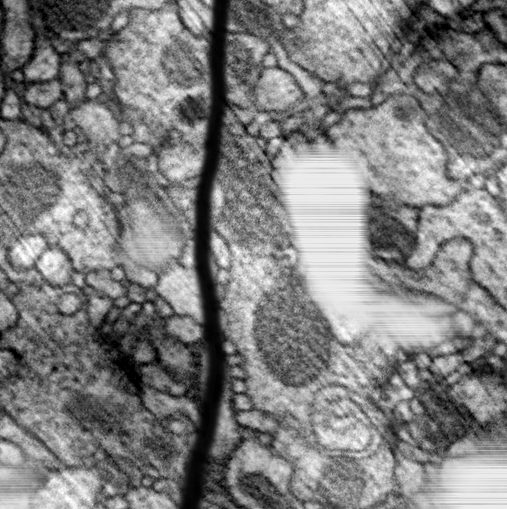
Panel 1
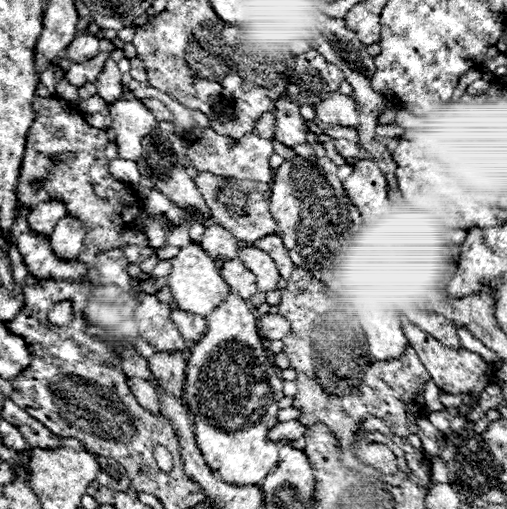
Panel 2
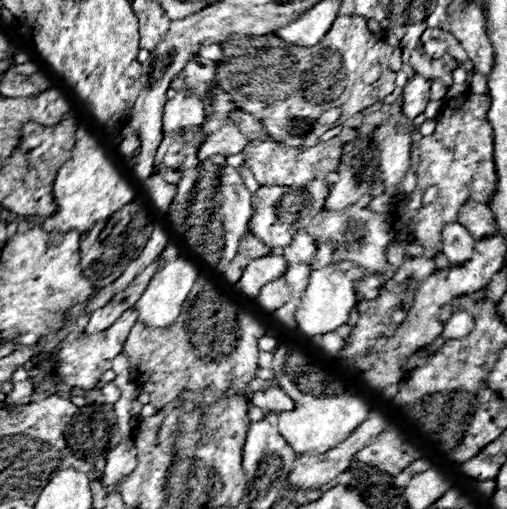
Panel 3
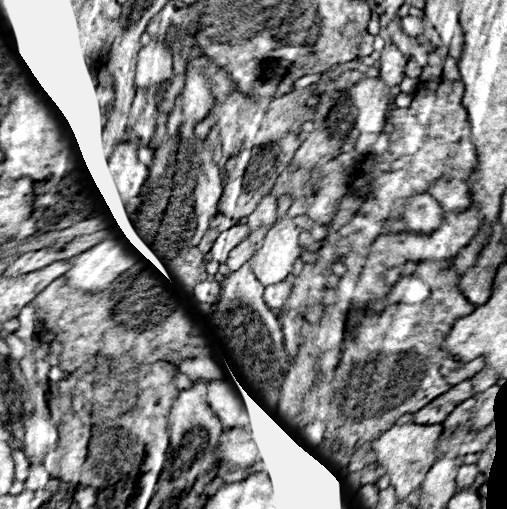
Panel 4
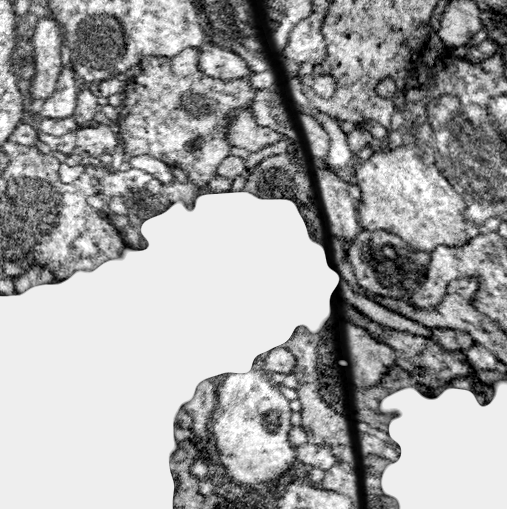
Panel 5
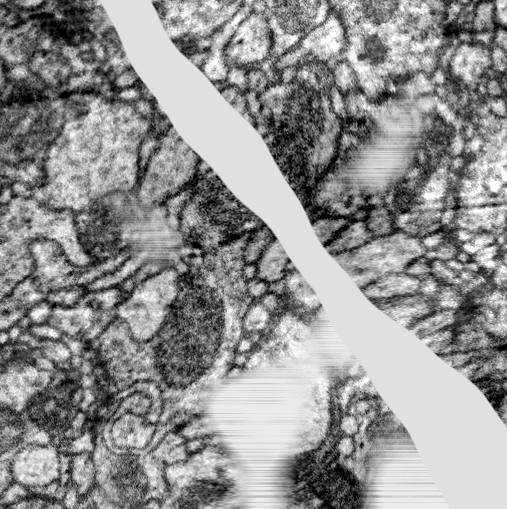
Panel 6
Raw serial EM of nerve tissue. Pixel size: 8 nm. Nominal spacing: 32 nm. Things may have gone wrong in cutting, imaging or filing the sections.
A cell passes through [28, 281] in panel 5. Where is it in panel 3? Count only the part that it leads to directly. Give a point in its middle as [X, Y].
[479, 220]

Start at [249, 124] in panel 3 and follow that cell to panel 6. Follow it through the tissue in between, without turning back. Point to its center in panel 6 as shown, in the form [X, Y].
[343, 78]

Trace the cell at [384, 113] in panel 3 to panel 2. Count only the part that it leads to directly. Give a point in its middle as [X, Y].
[162, 112]

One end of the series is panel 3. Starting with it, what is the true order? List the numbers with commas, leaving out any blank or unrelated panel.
3, 4, 2, 1, 6, 5

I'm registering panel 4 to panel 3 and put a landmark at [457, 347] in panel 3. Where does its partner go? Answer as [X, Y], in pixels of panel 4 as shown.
[406, 311]

